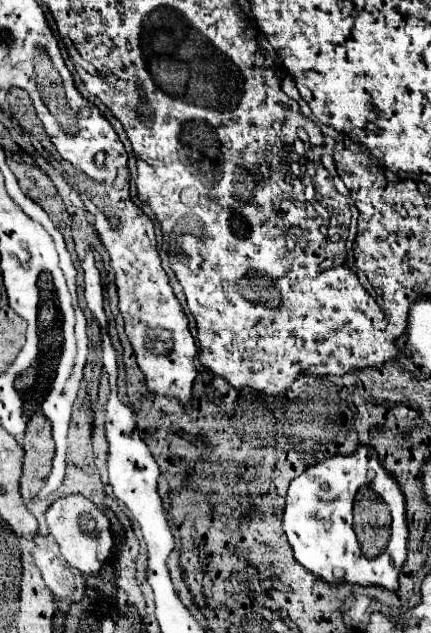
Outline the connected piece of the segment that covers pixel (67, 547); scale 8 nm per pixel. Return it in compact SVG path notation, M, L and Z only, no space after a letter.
M68 495L62 499L56 499L50 509L46 511L46 523L48 523L48 533L56 539L62 557L66 563L86 575L98 573L102 563L108 559L114 539L110 533L110 523L106 515L86 497L82 495Z

